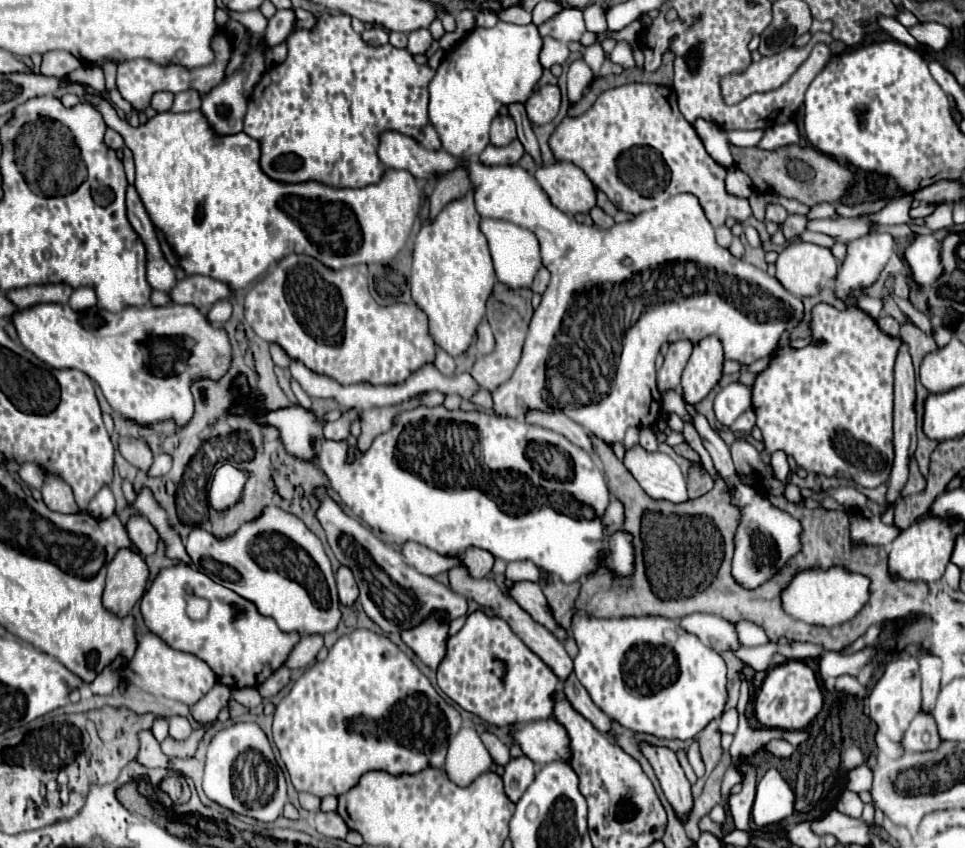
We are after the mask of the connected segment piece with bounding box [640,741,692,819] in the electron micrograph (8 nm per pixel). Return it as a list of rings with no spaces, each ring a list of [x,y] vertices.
[[[640,741],[640,751],[650,761],[666,799],[672,803],[678,817],[684,819],[686,813],[692,809],[692,793],[690,793],[690,781],[686,779],[676,759],[676,753],[668,747],[656,747],[646,741]]]

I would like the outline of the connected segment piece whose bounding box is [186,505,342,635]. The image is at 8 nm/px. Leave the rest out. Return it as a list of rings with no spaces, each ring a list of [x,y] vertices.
[[[264,507],[260,517],[242,523],[238,531],[224,539],[196,527],[188,535],[186,551],[198,571],[254,601],[258,611],[272,617],[282,631],[324,635],[342,621],[340,599],[334,581],[330,581],[334,573],[320,539],[302,519],[280,507]]]

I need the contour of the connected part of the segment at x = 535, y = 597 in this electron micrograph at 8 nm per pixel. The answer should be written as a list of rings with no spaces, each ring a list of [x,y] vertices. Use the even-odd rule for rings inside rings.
[[[530,581],[514,583],[514,587],[510,589],[510,595],[516,599],[516,603],[522,609],[526,609],[534,617],[534,621],[538,621],[548,631],[552,631],[560,641],[568,639],[568,631],[554,621],[552,609],[548,607],[548,601],[546,601],[538,583],[530,583]]]

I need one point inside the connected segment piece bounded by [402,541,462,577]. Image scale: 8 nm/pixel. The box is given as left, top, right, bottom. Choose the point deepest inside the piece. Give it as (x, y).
(425, 560)

